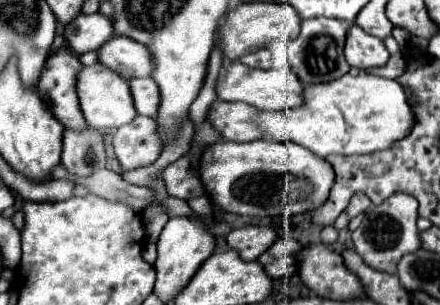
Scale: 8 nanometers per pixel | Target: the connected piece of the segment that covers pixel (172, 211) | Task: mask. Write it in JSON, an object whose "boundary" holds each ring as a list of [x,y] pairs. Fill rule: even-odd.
{"boundary":[[[168,198],[166,206],[168,206],[170,216],[190,216],[192,214],[188,204],[184,200],[180,200],[180,198]]]}

